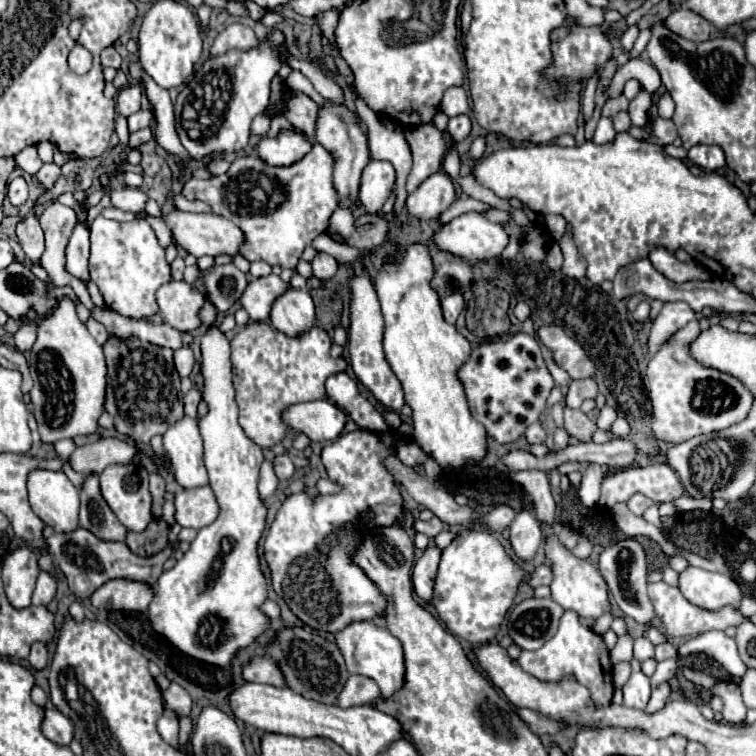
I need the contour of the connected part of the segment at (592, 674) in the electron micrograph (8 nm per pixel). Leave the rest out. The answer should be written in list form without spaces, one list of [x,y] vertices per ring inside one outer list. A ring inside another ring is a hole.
[[[564,612],[558,632],[554,638],[550,638],[542,648],[534,650],[534,652],[526,652],[522,650],[518,664],[532,676],[540,678],[540,680],[558,680],[562,676],[574,676],[578,682],[586,684],[594,696],[596,702],[600,704],[608,704],[612,698],[612,664],[610,664],[610,656],[608,650],[604,646],[604,640],[600,634],[592,632],[590,628],[584,628],[578,622],[578,614],[576,612]]]

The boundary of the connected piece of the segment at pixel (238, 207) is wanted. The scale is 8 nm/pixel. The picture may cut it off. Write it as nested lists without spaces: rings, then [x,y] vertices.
[[[314,144],[314,148],[302,160],[290,166],[270,166],[258,156],[238,156],[230,164],[230,170],[222,176],[212,176],[208,180],[198,180],[192,176],[184,178],[182,196],[188,200],[202,200],[212,206],[214,214],[232,220],[246,234],[246,242],[240,248],[244,258],[250,262],[264,260],[270,266],[280,264],[282,268],[296,268],[304,248],[310,246],[318,234],[326,232],[328,218],[338,208],[338,194],[332,186],[332,154],[326,152],[320,144]]]

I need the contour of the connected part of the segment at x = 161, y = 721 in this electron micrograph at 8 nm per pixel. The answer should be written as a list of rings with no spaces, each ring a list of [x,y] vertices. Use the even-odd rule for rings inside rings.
[[[164,710],[164,714],[158,718],[158,722],[156,722],[156,728],[158,728],[158,732],[160,732],[160,736],[168,742],[168,744],[172,744],[172,746],[176,746],[178,748],[178,716],[176,716],[176,712],[172,712],[172,710]]]

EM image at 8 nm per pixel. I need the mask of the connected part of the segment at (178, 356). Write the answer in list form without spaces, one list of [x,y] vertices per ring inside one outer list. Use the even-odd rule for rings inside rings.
[[[182,346],[180,350],[174,352],[174,364],[176,364],[176,370],[178,374],[184,378],[184,376],[190,376],[192,374],[192,368],[194,368],[194,354],[188,346]]]

